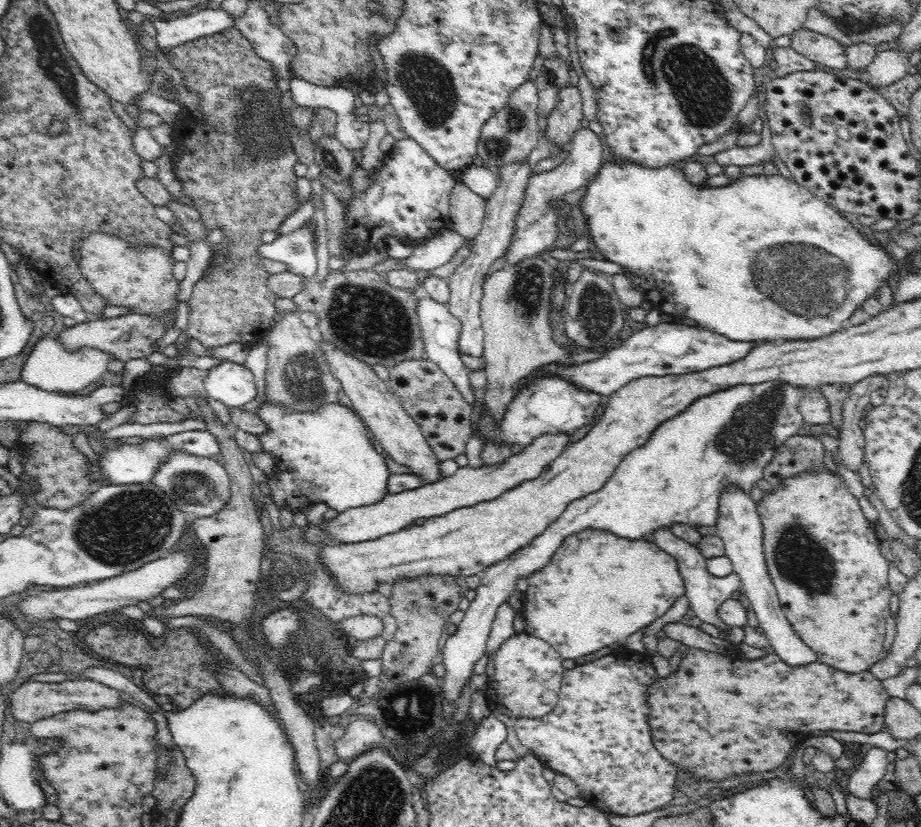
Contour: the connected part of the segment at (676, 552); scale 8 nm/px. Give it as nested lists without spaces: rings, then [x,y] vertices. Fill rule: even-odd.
[[[670,527],[658,528],[657,532],[654,532],[654,543],[656,543],[662,550],[666,551],[670,556],[673,556],[678,560],[678,567],[680,567],[680,575],[684,577],[686,585],[685,596],[688,597],[692,604],[692,612],[698,616],[704,622],[708,624],[714,624],[722,630],[730,630],[729,626],[718,618],[717,612],[720,605],[727,600],[736,599],[737,596],[743,594],[745,590],[743,588],[743,580],[740,580],[736,574],[728,576],[728,578],[716,578],[710,574],[707,568],[707,559],[700,553],[699,549],[680,539],[674,535],[670,530]]]

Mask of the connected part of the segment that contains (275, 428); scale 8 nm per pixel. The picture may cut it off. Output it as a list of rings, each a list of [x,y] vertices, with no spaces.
[[[265,400],[260,404],[260,408],[255,410],[257,415],[266,423],[267,431],[264,435],[259,436],[261,441],[261,446],[263,450],[267,451],[272,455],[274,459],[274,469],[270,476],[268,476],[267,482],[272,489],[271,498],[274,500],[277,508],[280,510],[281,507],[288,507],[291,514],[296,514],[294,511],[309,509],[314,504],[323,503],[328,507],[328,520],[336,518],[338,514],[344,514],[348,510],[356,510],[356,508],[370,508],[370,506],[378,506],[382,504],[390,494],[402,494],[402,492],[390,492],[389,478],[392,478],[394,474],[390,471],[389,466],[387,466],[386,456],[382,456],[382,452],[378,452],[376,446],[380,443],[375,444],[376,437],[372,435],[372,431],[368,429],[368,425],[364,422],[364,419],[353,409],[342,405],[339,402],[326,404],[326,406],[318,408],[318,410],[312,410],[310,412],[302,412],[301,410],[296,410],[291,406],[280,406],[279,404],[273,404],[269,400]]]

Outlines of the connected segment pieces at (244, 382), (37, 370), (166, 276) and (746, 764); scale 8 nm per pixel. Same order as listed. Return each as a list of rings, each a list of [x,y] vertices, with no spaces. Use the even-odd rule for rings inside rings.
[[[222,361],[209,370],[204,386],[211,398],[230,408],[253,404],[258,395],[254,374],[231,361]]]
[[[51,335],[51,337],[36,342],[34,351],[28,356],[20,376],[22,381],[48,392],[73,393],[84,390],[107,374],[110,360],[112,357],[108,353],[96,349],[84,349],[79,353],[70,353],[60,345],[57,337]]]
[[[92,233],[80,244],[80,268],[88,284],[108,306],[125,308],[126,313],[138,313],[156,319],[160,325],[164,325],[164,332],[176,329],[178,304],[180,300],[180,280],[174,275],[174,266],[178,262],[173,257],[170,247],[157,249],[156,245],[133,245],[126,238],[118,238],[113,234]]]
[[[694,647],[686,648],[684,658],[680,658],[680,668],[678,672],[674,672],[672,676],[668,676],[666,684],[662,680],[656,680],[652,684],[652,690],[648,694],[648,708],[650,708],[650,726],[652,728],[652,736],[655,748],[660,751],[664,758],[670,760],[671,763],[678,764],[682,770],[690,772],[690,776],[696,776],[694,780],[701,782],[716,782],[721,789],[730,789],[732,786],[742,786],[749,782],[763,780],[762,772],[777,772],[784,766],[784,758],[782,752],[786,756],[786,750],[782,750],[782,746],[798,746],[800,744],[800,730],[808,730],[810,734],[820,734],[822,730],[830,732],[830,730],[838,732],[861,732],[864,734],[872,734],[883,731],[886,714],[887,702],[892,698],[886,691],[884,681],[880,680],[874,673],[865,673],[857,671],[856,674],[850,674],[845,670],[835,669],[833,666],[825,663],[807,663],[802,666],[790,666],[786,664],[778,655],[769,655],[763,658],[743,658],[737,657],[734,653],[708,652]],[[776,682],[790,694],[790,696],[776,696]]]

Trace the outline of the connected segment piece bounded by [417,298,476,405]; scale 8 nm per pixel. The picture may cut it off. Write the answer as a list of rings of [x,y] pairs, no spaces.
[[[422,298],[417,306],[417,315],[422,331],[422,340],[424,343],[425,354],[429,360],[446,373],[446,376],[452,380],[462,396],[471,405],[476,404],[476,394],[470,383],[468,374],[471,372],[462,361],[463,352],[459,348],[461,333],[461,322],[449,311],[447,305],[436,302],[433,298]]]

